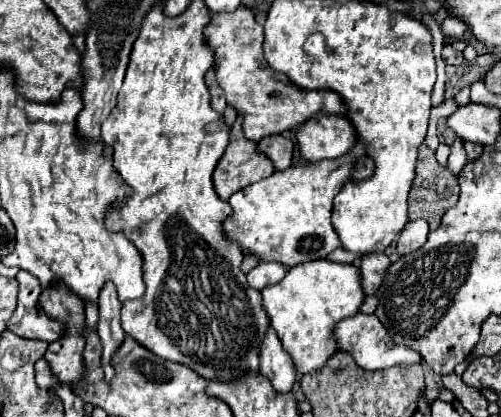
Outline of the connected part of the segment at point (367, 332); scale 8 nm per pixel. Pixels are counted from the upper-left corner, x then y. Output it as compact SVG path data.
M359 312L353 318L341 320L341 324L337 324L337 342L339 342L339 350L347 350L355 358L357 366L365 370L381 370L381 368L391 368L391 366L409 368L421 362L421 354L417 354L417 350L411 350L409 346L399 346L393 342L393 338L387 334L385 326L381 326L375 314L367 316Z

